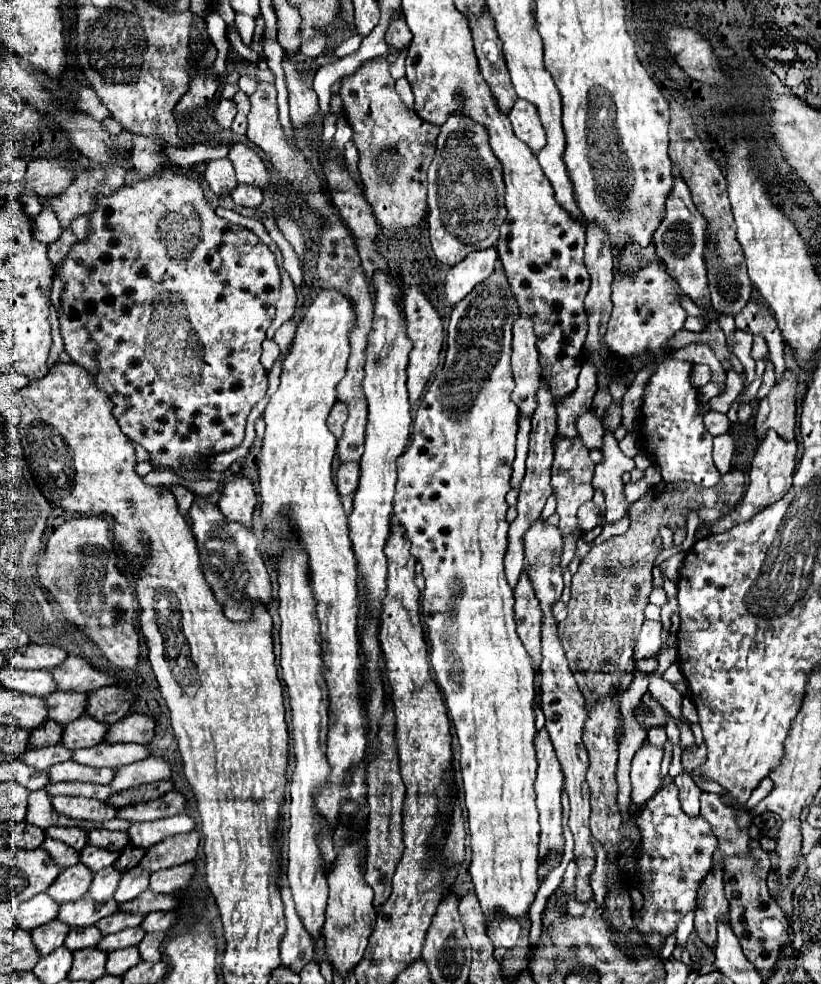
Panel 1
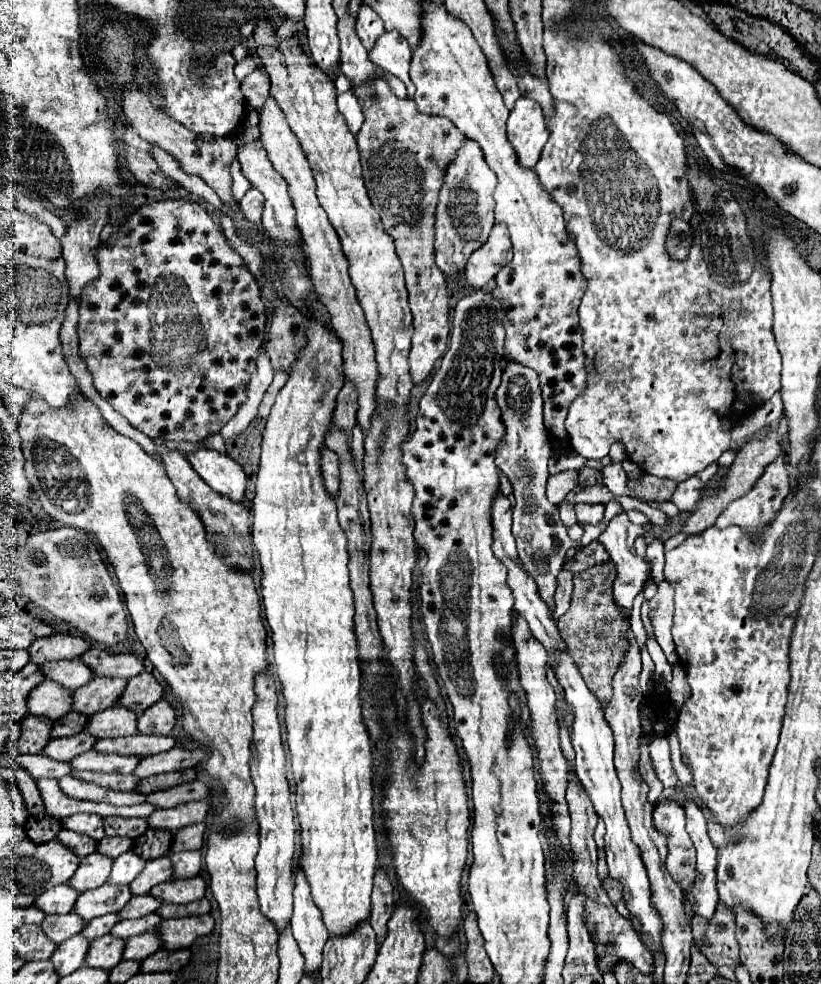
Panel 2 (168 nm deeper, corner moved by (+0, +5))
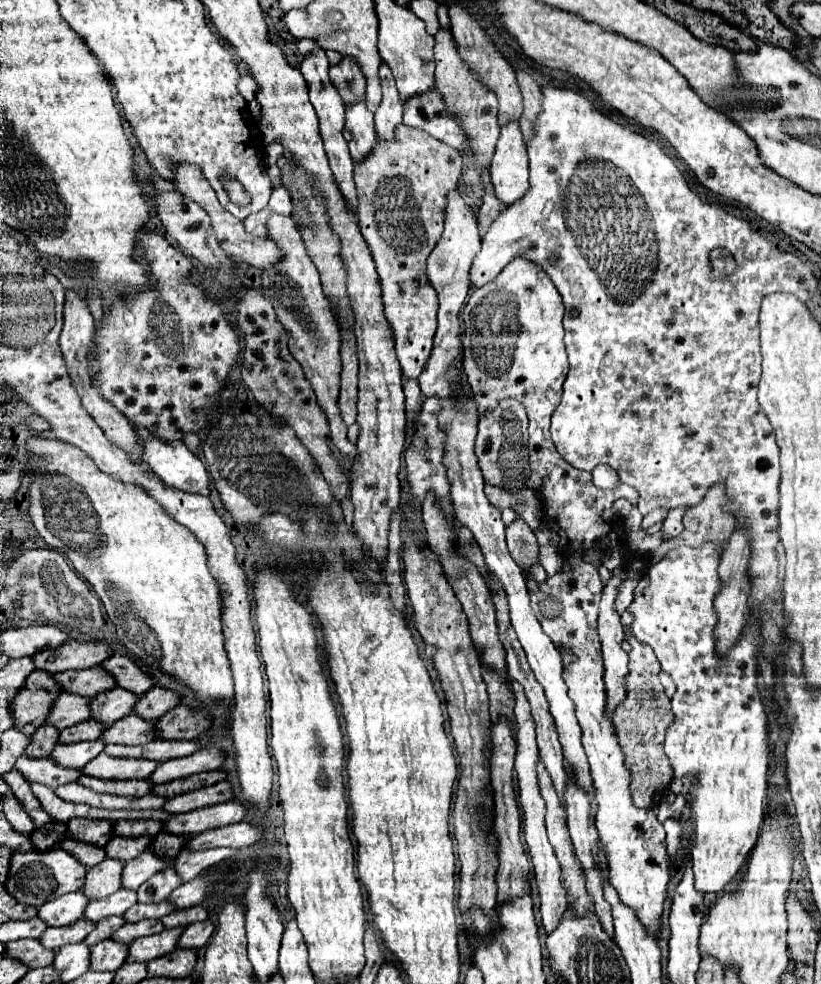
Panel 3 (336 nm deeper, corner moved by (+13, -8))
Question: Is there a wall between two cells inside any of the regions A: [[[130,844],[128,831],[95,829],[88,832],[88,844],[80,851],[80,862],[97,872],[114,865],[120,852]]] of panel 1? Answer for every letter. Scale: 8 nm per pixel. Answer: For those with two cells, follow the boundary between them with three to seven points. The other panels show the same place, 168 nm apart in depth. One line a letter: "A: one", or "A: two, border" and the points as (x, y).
A: two, border (88, 844), (103, 846), (119, 852)

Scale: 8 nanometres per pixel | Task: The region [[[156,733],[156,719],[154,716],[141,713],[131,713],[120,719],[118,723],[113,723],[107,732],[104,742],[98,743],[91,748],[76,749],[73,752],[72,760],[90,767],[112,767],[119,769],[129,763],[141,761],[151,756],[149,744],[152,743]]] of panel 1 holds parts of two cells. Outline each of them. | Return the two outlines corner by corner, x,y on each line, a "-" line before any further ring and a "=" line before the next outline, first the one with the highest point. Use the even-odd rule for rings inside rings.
131,713
110,726
104,742
151,744
155,733
156,719
154,716
=
101,742
94,747
76,749
72,760
90,767
119,769
151,756
149,744

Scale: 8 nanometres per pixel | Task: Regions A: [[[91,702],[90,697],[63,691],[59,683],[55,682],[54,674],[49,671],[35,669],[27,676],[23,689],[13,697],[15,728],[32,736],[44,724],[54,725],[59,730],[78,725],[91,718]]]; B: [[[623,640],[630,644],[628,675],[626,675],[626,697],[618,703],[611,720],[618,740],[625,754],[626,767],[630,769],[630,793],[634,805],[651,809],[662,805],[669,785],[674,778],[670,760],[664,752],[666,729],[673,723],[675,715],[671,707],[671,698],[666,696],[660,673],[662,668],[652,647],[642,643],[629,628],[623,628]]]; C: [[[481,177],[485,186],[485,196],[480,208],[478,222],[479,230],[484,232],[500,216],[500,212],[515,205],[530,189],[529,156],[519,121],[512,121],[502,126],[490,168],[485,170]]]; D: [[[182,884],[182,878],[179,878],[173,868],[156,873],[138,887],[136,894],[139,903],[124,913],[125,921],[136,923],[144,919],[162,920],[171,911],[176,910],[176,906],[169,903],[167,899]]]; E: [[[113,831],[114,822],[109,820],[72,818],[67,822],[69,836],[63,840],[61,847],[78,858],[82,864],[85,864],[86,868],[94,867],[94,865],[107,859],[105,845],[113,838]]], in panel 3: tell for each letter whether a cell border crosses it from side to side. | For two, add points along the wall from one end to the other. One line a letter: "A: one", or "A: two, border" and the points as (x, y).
A: two, border (62, 690), (46, 715), (46, 723)
B: one
C: two, border (489, 170), (494, 194), (505, 207)
D: two, border (166, 900), (152, 902), (139, 903)
E: two, border (69, 836), (71, 835), (76, 839), (104, 847)

